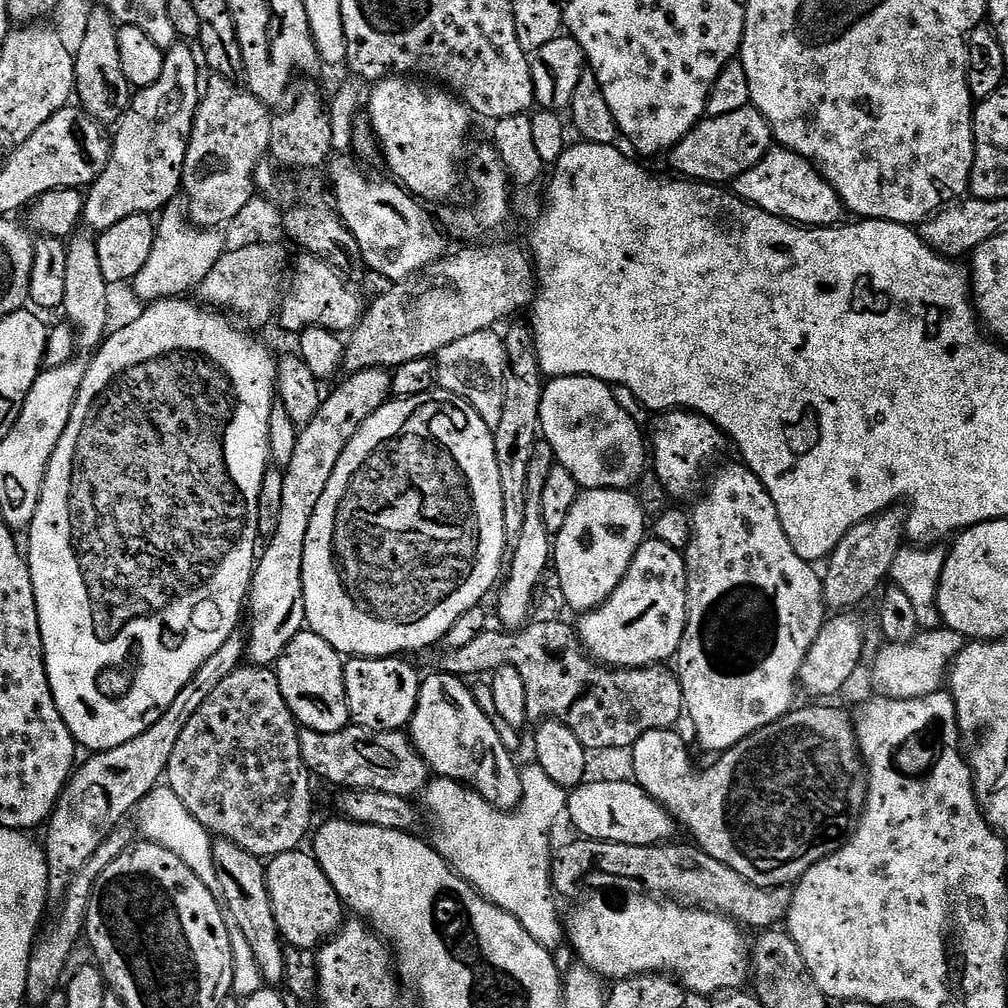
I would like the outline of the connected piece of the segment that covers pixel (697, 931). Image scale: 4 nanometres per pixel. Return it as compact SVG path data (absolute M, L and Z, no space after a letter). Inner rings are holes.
M592 896L585 902L584 909L573 918L572 924L570 920L570 944L572 940L577 954L580 955L579 963L583 967L601 978L675 973L689 993L697 992L700 996L708 996L711 992L724 994L729 990L739 989L736 987L744 979L744 983L749 979L750 948L749 945L744 945L744 936L739 932L741 929L729 917L679 902L661 902L659 899L644 896L632 896L625 904L607 900L604 896Z

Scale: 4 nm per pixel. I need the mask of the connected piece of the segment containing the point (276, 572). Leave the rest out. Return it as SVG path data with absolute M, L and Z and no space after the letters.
M383 367L362 368L351 375L345 384L338 385L329 396L327 393L323 397L315 418L299 429L293 457L282 472L284 485L280 488L280 521L276 524L276 533L268 549L259 553L256 571L252 574L252 587L246 597L250 612L252 608L248 656L256 666L275 665L288 643L305 627L302 562L312 511L352 435L393 395L393 373Z

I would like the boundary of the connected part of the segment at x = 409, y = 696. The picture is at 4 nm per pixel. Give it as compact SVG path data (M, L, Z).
M358 656L349 659L343 665L344 697L348 703L348 714L353 725L369 728L371 732L394 732L403 729L411 721L413 710L416 708L416 699L420 697L422 676L400 660L403 659Z

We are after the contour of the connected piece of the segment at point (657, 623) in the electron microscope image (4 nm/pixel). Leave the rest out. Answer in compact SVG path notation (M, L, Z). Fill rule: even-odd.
M655 538L645 539L634 554L620 584L608 595L608 599L599 608L583 613L579 619L578 639L587 655L601 665L613 669L646 668L671 661L679 653L684 623L688 621L688 567L684 564L681 549L672 548Z

